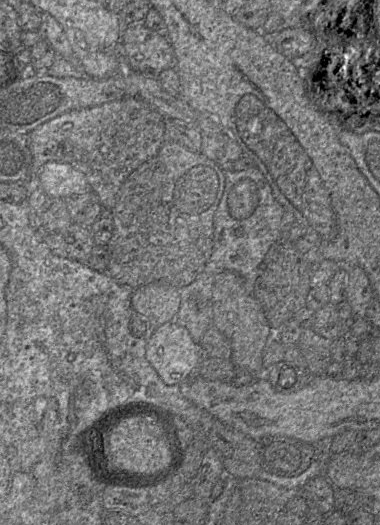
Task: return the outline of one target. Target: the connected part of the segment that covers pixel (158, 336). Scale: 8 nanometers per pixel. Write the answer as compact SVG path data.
M172 321L153 330L146 343L146 358L167 385L185 385L203 358L186 327Z

